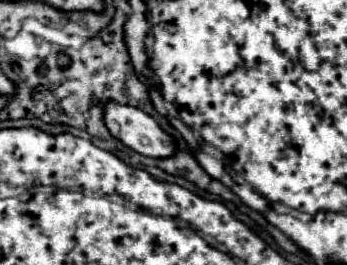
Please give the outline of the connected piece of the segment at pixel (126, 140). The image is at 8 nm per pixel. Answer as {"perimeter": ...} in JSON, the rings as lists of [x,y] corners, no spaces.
{"perimeter":[[[111,100],[111,104],[103,108],[103,120],[117,140],[143,156],[167,158],[175,150],[173,138],[165,134],[149,114],[135,106],[115,104]]]}

